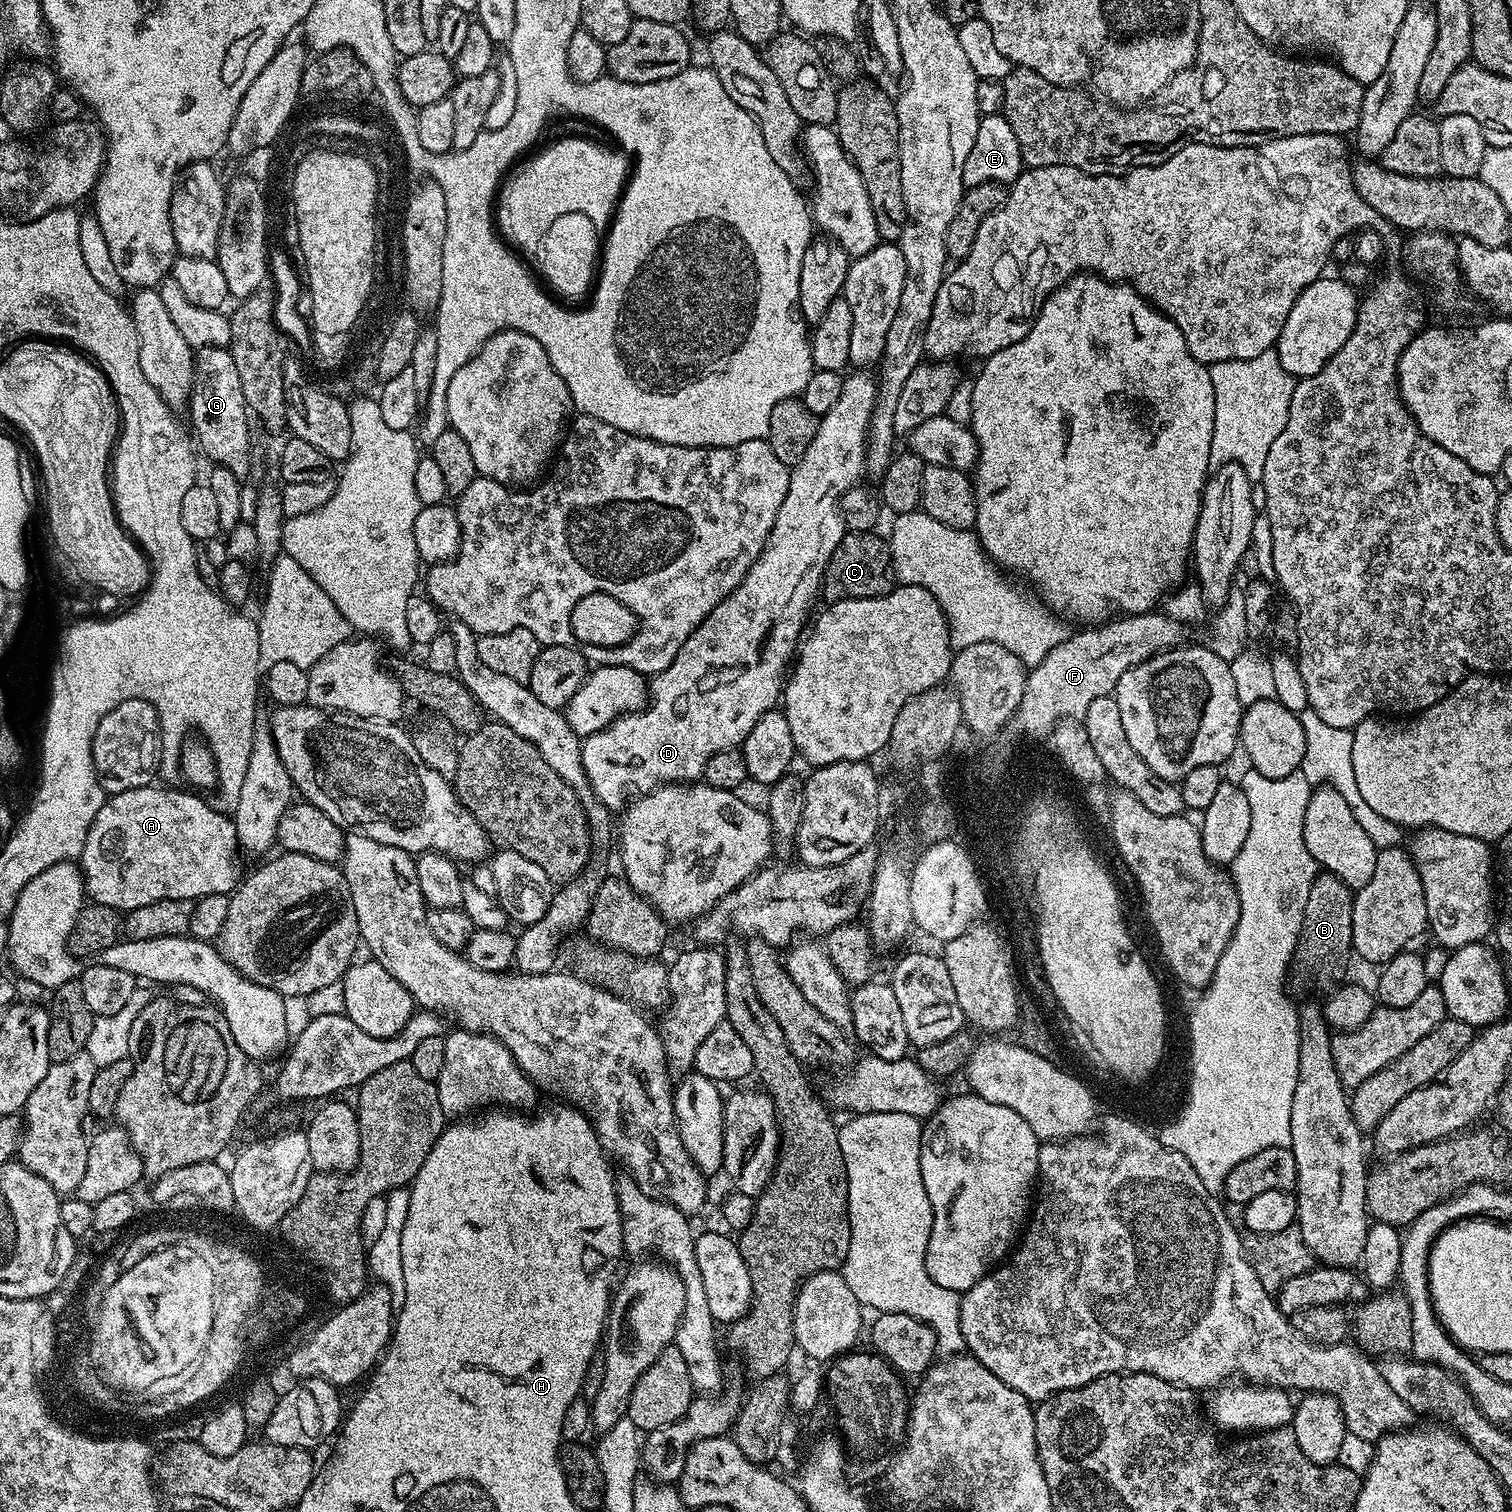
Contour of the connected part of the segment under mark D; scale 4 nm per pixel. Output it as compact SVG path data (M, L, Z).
M856 370L853 373L853 376L850 376L850 374L844 376L842 394L838 394L838 402L834 402L834 406L830 406L830 410L826 410L826 414L819 417L816 433L814 434L814 442L810 442L809 448L806 449L806 454L802 454L802 462L791 465L788 473L786 498L782 498L782 506L778 508L778 518L774 518L774 526L766 538L766 546L762 550L762 554L758 554L754 566L750 566L750 570L742 578L740 585L726 599L718 602L718 606L714 606L714 610L710 610L710 614L696 627L694 634L690 634L690 638L686 638L686 642L682 646L682 650L678 650L674 662L670 662L670 666L666 666L666 670L655 673L651 677L650 699L640 711L628 712L624 716L620 716L612 724L606 725L602 730L583 737L580 745L580 761L584 767L584 776L588 779L588 784L594 790L594 794L604 803L605 808L609 810L623 809L629 803L633 794L652 792L660 787L661 784L699 781L703 777L706 762L710 762L710 758L714 754L718 754L722 750L740 748L745 738L750 734L750 730L754 730L754 722L758 722L758 718L762 718L762 714L773 711L777 707L784 691L786 677L790 672L790 665L797 655L798 645L801 643L802 637L806 632L806 625L809 623L808 611L811 610L816 596L818 600L818 597L821 595L824 571L834 554L834 550L842 542L846 531L844 517L840 515L840 499L851 488L857 487L861 483L860 475L863 477L866 472L864 459L868 449L868 427L870 426L872 411L876 405L877 377L873 373L871 376L871 371L868 370Z

